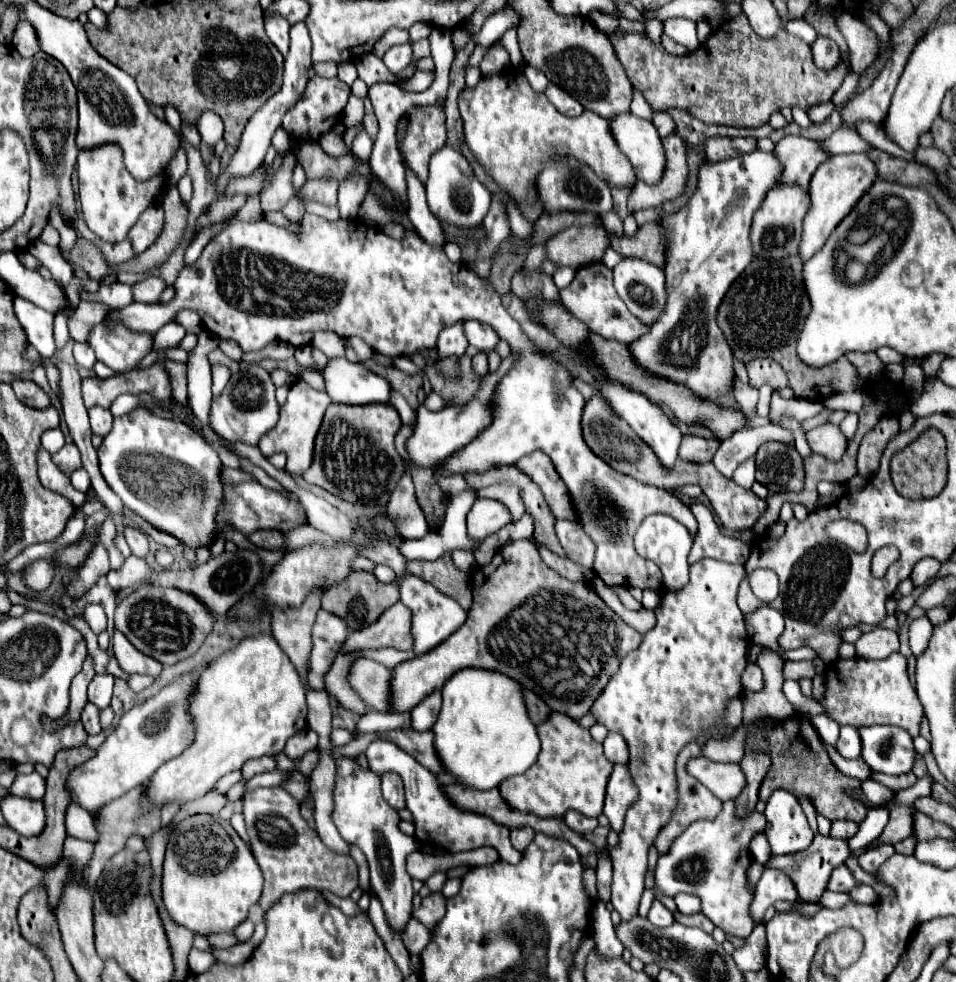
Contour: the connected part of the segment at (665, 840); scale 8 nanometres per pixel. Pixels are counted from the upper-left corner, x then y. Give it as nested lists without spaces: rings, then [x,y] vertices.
[[[689,742],[683,752],[677,754],[677,760],[675,760],[675,774],[677,774],[677,806],[673,810],[673,816],[671,820],[659,830],[657,838],[655,838],[655,848],[659,854],[667,852],[667,848],[671,846],[671,840],[675,840],[675,836],[681,836],[687,826],[699,818],[711,818],[711,816],[717,816],[719,814],[719,808],[721,808],[721,800],[715,798],[707,788],[703,788],[703,784],[699,784],[693,776],[687,776],[687,770],[685,770],[685,764],[689,758],[693,756],[699,756],[701,754],[701,746],[697,742]]]

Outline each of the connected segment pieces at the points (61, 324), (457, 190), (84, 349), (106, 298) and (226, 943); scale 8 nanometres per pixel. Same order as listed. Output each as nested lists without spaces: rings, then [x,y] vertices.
[[[55,315],[54,339],[56,350],[61,350],[69,341],[70,335],[68,330],[68,315]]]
[[[445,146],[431,156],[429,180],[425,190],[427,190],[427,204],[431,214],[441,224],[451,224],[457,228],[477,228],[483,222],[491,204],[491,194],[475,178],[469,162],[463,158],[461,152],[453,150],[451,146]]]
[[[74,343],[73,356],[79,368],[92,369],[97,361],[94,351],[84,343]]]
[[[117,282],[117,284],[113,284],[113,286],[101,284],[99,292],[95,292],[95,294],[83,292],[83,294],[80,294],[80,298],[81,301],[101,302],[107,306],[115,306],[115,308],[121,308],[121,306],[125,306],[125,304],[133,304],[133,302],[135,302],[135,300],[133,300],[133,292],[131,292],[131,286],[121,284],[121,282]]]
[[[219,934],[219,936],[207,936],[207,940],[211,942],[209,943],[209,947],[215,948],[231,948],[231,946],[235,946],[235,944],[239,944],[239,938],[235,938],[233,934]]]

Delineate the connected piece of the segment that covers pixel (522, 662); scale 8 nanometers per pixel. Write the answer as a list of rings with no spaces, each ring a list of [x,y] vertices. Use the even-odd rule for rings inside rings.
[[[515,540],[515,542],[511,542],[511,544],[501,546],[499,552],[495,554],[495,558],[493,558],[487,566],[481,566],[481,568],[477,568],[477,570],[473,572],[473,606],[471,606],[471,610],[469,610],[469,616],[467,616],[465,624],[463,624],[455,634],[451,634],[443,644],[435,646],[429,654],[423,654],[423,656],[417,656],[417,658],[413,658],[413,660],[407,660],[407,662],[399,664],[399,666],[393,670],[391,686],[395,686],[395,700],[391,700],[391,702],[395,704],[395,710],[397,710],[397,712],[409,712],[409,710],[415,708],[425,696],[429,696],[433,690],[441,690],[443,684],[445,684],[455,672],[459,672],[459,670],[463,670],[463,668],[469,668],[469,666],[475,666],[475,668],[499,670],[499,672],[503,672],[503,674],[507,674],[507,676],[511,676],[511,678],[515,678],[515,680],[519,680],[521,684],[525,684],[525,688],[533,690],[541,700],[545,700],[551,710],[563,712],[563,714],[567,714],[567,716],[573,718],[573,720],[581,720],[585,714],[589,714],[593,702],[603,694],[607,682],[609,682],[611,676],[615,676],[615,672],[619,670],[619,662],[621,662],[631,650],[639,648],[641,640],[643,640],[643,634],[639,634],[637,630],[633,630],[631,626],[627,626],[627,624],[595,594],[595,590],[593,590],[593,586],[591,586],[589,582],[571,582],[571,580],[559,576],[555,570],[551,570],[551,568],[541,560],[541,554],[539,554],[539,550],[537,550],[537,546],[535,546],[533,542],[529,542],[529,540]]]

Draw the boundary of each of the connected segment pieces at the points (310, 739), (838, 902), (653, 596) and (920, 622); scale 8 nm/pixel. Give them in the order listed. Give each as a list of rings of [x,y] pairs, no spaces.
[[[307,728],[307,730],[297,732],[295,736],[291,736],[291,740],[287,740],[283,752],[289,758],[301,758],[305,752],[315,750],[315,748],[317,748],[317,734],[311,728]]]
[[[823,892],[821,898],[817,900],[817,904],[823,906],[823,908],[839,908],[839,906],[843,906],[847,902],[849,900],[845,898],[845,894],[837,894],[837,892]]]
[[[643,590],[643,600],[641,600],[641,602],[643,602],[643,606],[645,606],[647,610],[653,610],[653,608],[659,606],[661,596],[663,596],[661,590]]]
[[[917,618],[913,620],[911,628],[909,628],[909,644],[911,644],[911,650],[913,650],[913,656],[921,656],[929,644],[929,638],[931,638],[931,632],[933,632],[933,624],[929,622],[929,618]]]

